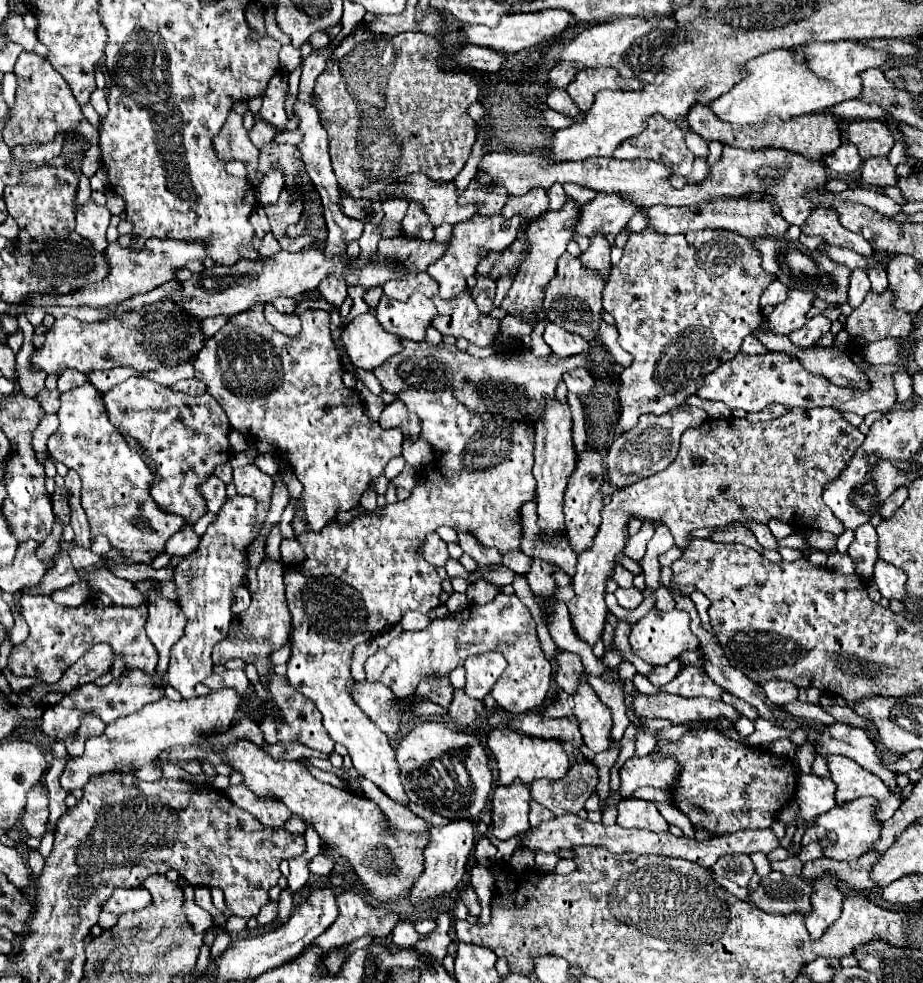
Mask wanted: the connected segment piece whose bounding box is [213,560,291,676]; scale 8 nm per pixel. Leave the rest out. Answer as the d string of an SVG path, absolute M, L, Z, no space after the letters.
M265 560L257 568L259 588L251 592L251 606L237 614L233 620L233 628L229 628L227 640L221 640L213 648L215 664L227 664L233 658L241 658L245 662L255 664L259 676L267 676L271 672L271 654L279 650L289 640L291 632L291 614L285 602L285 584L283 584L283 566L275 560Z

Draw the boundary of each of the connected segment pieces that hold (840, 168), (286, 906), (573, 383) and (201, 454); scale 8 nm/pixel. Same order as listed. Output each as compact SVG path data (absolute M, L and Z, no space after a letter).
M841 144L837 152L827 156L825 166L835 174L853 174L861 166L861 156L853 144Z
M287 888L281 892L281 898L279 898L279 920L277 920L277 924L285 924L285 920L291 914L291 908L293 908L293 892Z
M575 368L571 372L565 372L563 382L565 382L569 392L579 394L579 396L585 394L595 384L595 380L591 380L591 374L587 370L583 370L583 368Z
M129 378L123 384L117 384L103 396L105 402L109 402L109 418L115 428L123 428L129 436L135 436L143 448L147 448L147 454L151 456L151 464L155 462L155 470L159 476L155 476L155 486L151 488L151 496L165 512L175 512L183 516L189 524L197 524L197 520L207 512L203 508L203 500L199 500L199 482L203 482L209 474L213 474L217 464L229 462L229 420L219 406L219 402L209 396L187 396L181 392L173 392L161 384L155 384L151 380L143 378Z

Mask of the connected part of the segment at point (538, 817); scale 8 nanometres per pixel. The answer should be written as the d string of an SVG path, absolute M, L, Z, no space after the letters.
M531 802L531 812L529 812L529 822L531 822L531 826L541 824L543 820L551 820L551 818L555 818L551 810L547 810L545 806L541 806L541 804L537 804L537 802Z

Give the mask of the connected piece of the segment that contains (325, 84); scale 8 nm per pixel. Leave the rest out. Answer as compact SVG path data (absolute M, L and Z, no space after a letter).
M359 32L355 40L343 40L339 44L335 56L331 56L331 64L319 74L315 100L319 100L323 128L329 134L333 170L337 182L353 196L379 200L391 180L413 172L421 172L437 182L449 182L465 166L477 140L477 128L467 108L477 102L481 92L467 72L443 72L439 56L443 56L443 50L435 36L421 32L367 36L367 32Z

